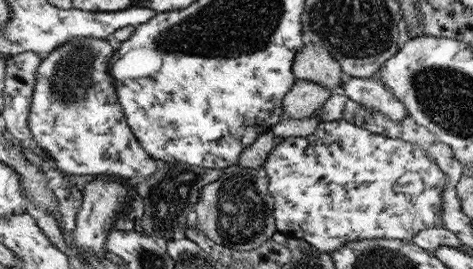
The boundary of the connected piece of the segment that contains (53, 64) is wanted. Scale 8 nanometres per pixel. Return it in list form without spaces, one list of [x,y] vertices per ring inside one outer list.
[[[84,37],[70,40],[42,62],[30,128],[38,145],[70,178],[108,175],[140,181],[160,168],[161,162],[145,149],[120,102],[110,66],[117,50],[111,38]]]

